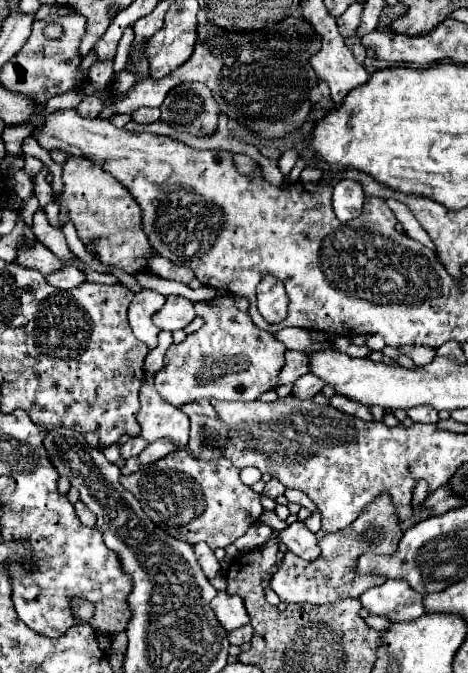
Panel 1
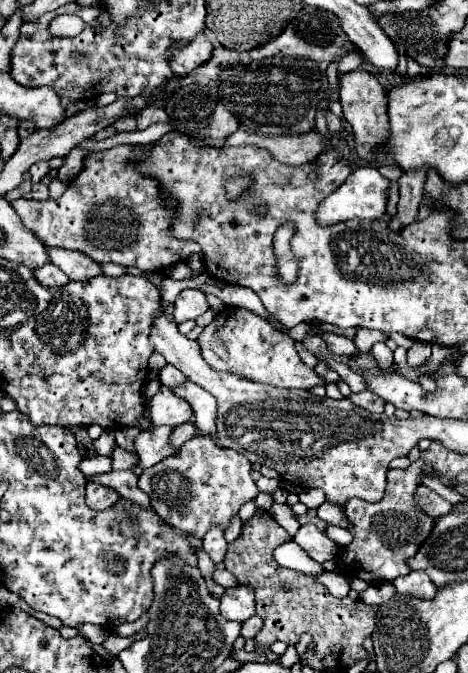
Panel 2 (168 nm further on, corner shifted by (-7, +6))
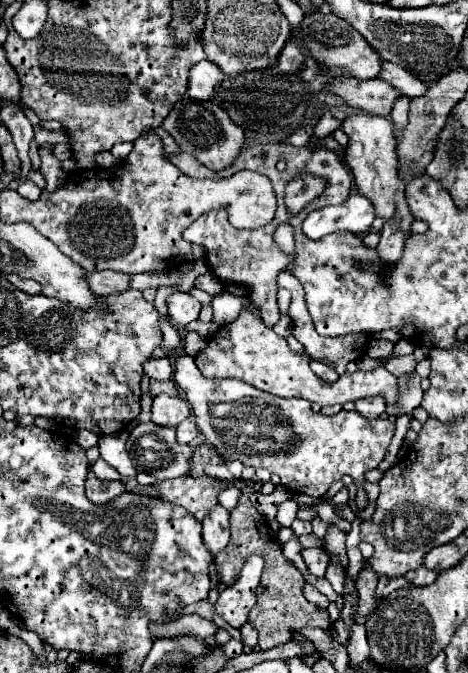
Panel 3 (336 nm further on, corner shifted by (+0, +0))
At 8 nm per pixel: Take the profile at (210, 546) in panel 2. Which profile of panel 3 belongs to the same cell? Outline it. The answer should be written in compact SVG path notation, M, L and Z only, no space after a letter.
M215 506L203 520L203 544L211 556L221 552L229 542L229 512Z

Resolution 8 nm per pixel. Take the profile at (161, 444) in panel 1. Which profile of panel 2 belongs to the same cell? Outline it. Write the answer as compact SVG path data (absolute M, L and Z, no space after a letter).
M186 422L184 426L176 426L174 428L174 434L172 434L172 446L182 446L194 434L198 434L198 428L192 422Z

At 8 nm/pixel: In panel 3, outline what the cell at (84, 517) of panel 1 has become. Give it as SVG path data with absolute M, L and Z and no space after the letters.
M89 474L87 476L87 482L85 482L85 492L87 492L87 498L91 502L105 504L105 502L113 500L115 496L119 496L121 492L125 492L125 488L123 488L123 482L121 480L107 482L107 480L99 480L93 474Z

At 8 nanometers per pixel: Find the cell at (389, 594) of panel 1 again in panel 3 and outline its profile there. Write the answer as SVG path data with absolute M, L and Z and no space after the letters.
M417 568L405 574L405 580L409 580L413 586L429 586L435 582L435 578L437 578L437 572L427 568Z

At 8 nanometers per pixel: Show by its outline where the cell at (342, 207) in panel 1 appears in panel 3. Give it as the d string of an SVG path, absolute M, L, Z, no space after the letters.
M353 192L345 202L337 206L325 206L315 210L303 220L303 232L307 238L319 240L327 234L349 230L353 234L365 234L375 220L375 208L367 196Z

